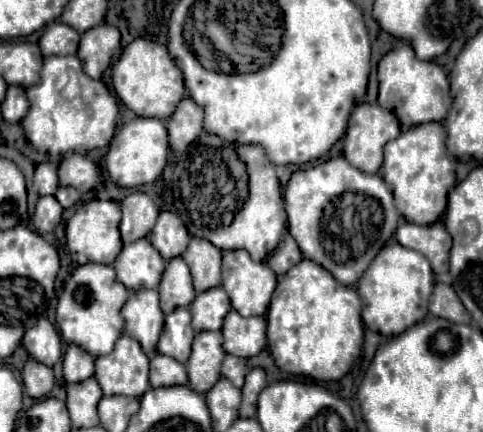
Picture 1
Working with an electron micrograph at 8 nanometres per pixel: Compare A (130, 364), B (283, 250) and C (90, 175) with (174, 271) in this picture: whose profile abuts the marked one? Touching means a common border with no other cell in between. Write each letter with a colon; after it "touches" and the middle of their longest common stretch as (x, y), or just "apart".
A: apart
B: apart
C: apart

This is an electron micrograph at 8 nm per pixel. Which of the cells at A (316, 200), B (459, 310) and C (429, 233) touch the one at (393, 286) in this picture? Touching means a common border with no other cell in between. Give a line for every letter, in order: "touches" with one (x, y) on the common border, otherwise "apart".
A: touches (372, 261)
B: touches (429, 297)
C: touches (419, 252)

